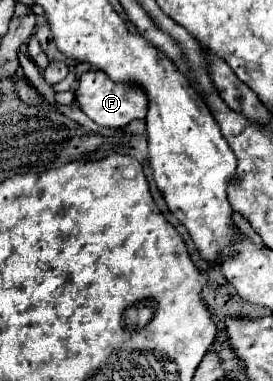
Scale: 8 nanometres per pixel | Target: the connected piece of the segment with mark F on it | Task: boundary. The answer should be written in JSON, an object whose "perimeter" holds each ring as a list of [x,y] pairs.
{"perimeter":[[[87,71],[87,73],[83,73],[81,79],[79,79],[79,87],[77,87],[75,95],[77,95],[81,111],[89,119],[93,119],[95,123],[105,125],[105,127],[125,127],[125,125],[129,125],[135,119],[143,121],[147,117],[149,101],[147,101],[145,91],[139,85],[115,83],[101,71]]]}

